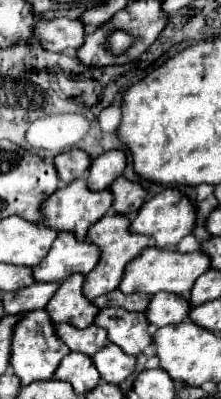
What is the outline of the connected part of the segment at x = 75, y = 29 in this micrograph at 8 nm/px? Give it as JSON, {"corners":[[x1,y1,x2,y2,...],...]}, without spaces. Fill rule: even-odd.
{"corners":[[52,19,52,21,36,21,34,29,36,41,54,53,64,53,70,49,70,53,78,51,78,47,84,45,86,37,86,25,80,19]]}

